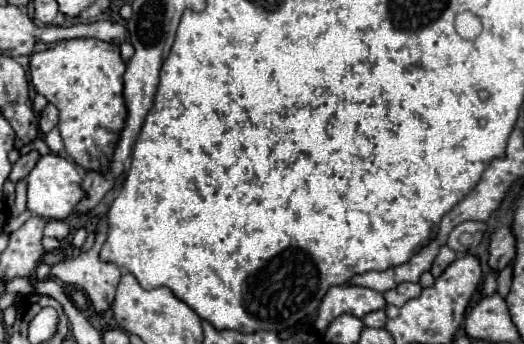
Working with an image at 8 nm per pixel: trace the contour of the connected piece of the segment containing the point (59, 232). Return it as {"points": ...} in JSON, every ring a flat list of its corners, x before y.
{"points":[[48,221,46,223,46,229,44,229,44,235,46,237,54,237,58,241,66,239,68,233,70,233,70,227,64,221]]}

